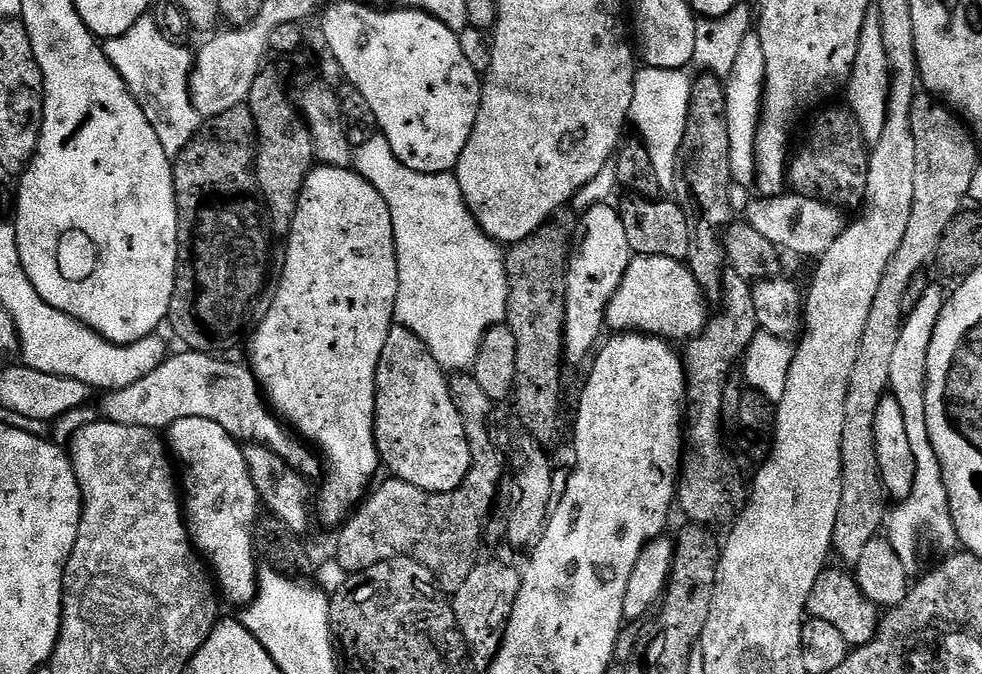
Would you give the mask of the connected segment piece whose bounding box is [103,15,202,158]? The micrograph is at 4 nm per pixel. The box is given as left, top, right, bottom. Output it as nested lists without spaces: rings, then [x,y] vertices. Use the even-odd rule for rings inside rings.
[[[151,15],[134,22],[126,34],[118,34],[118,38],[107,41],[103,50],[114,70],[118,70],[122,82],[126,82],[138,106],[142,106],[150,126],[154,126],[162,150],[166,150],[170,158],[179,156],[202,127],[202,117],[194,106],[190,91],[193,53],[188,53],[185,45],[169,42]]]

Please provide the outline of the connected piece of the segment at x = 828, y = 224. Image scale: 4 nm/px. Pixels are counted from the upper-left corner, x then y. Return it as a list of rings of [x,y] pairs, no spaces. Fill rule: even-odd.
[[[781,194],[767,198],[756,198],[748,208],[746,223],[754,226],[758,234],[770,238],[774,246],[785,253],[793,252],[796,256],[819,258],[830,250],[832,243],[844,233],[845,213],[821,200],[799,194]]]

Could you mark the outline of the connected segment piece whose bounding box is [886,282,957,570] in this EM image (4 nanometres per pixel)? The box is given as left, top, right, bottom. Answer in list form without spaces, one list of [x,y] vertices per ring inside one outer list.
[[[932,282],[922,298],[918,301],[918,306],[914,312],[904,318],[904,325],[898,334],[898,343],[894,350],[894,359],[890,362],[890,378],[888,386],[890,395],[902,406],[902,418],[906,418],[906,434],[910,437],[910,447],[916,452],[914,454],[914,490],[910,490],[910,498],[899,501],[895,505],[896,509],[889,511],[886,516],[886,538],[890,546],[894,546],[894,552],[898,558],[902,558],[902,566],[908,569],[915,569],[915,564],[919,562],[920,543],[924,536],[929,536],[940,548],[951,549],[957,543],[956,527],[952,521],[952,511],[948,501],[948,491],[944,485],[944,475],[942,466],[938,462],[936,453],[932,451],[930,442],[930,430],[926,426],[926,386],[928,385],[928,355],[930,354],[930,342],[934,338],[934,330],[938,326],[938,318],[942,314],[946,303],[946,292],[939,288],[938,283]]]

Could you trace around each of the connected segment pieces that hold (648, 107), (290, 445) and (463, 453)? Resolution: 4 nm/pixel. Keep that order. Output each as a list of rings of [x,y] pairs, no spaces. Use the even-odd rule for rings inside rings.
[[[641,67],[634,82],[634,102],[632,103],[631,123],[636,123],[639,139],[648,147],[650,158],[654,158],[654,170],[658,174],[661,193],[676,191],[676,155],[686,134],[688,111],[692,101],[692,80],[687,71],[675,68]]]
[[[180,350],[177,356],[172,354],[165,358],[158,370],[150,370],[146,378],[138,378],[138,382],[130,386],[109,391],[105,395],[108,397],[98,405],[99,415],[122,426],[146,426],[157,430],[171,428],[178,418],[210,418],[210,422],[218,422],[218,426],[237,442],[252,440],[248,442],[255,442],[275,456],[285,456],[301,476],[313,478],[319,472],[321,475],[321,457],[269,407],[251,367],[244,365],[243,368],[224,359],[228,358]]]
[[[394,326],[390,334],[386,334],[386,346],[382,346],[382,358],[378,358],[378,370],[376,371],[376,443],[380,449],[380,463],[385,469],[389,468],[391,475],[402,482],[410,482],[410,486],[418,486],[418,490],[423,492],[449,492],[457,488],[466,478],[466,474],[472,465],[472,455],[470,454],[470,442],[468,441],[468,425],[462,422],[458,414],[458,406],[454,406],[454,398],[450,398],[450,386],[448,376],[444,368],[438,366],[434,354],[408,328]]]

